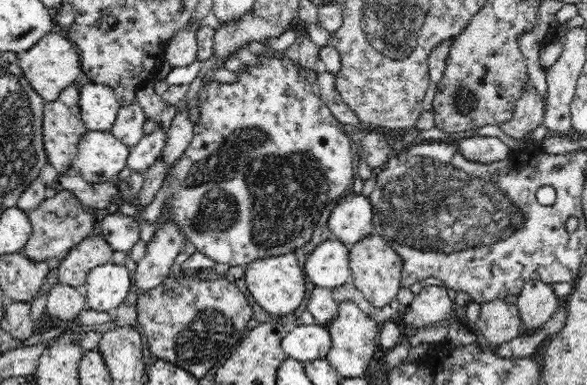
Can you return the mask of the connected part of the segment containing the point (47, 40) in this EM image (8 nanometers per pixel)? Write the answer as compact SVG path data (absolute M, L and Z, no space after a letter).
M60 30L44 35L38 43L34 44L34 47L31 47L28 51L18 53L16 67L27 79L32 89L40 97L43 97L46 102L58 99L62 89L66 89L66 87L79 83L84 79L80 67L80 56L74 44Z

